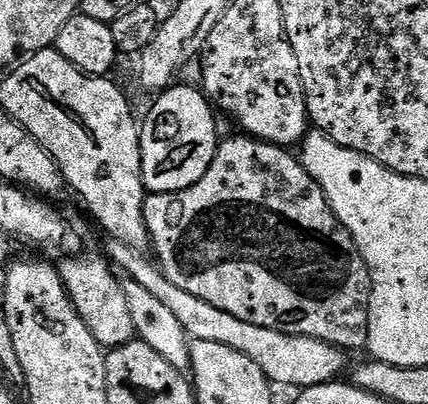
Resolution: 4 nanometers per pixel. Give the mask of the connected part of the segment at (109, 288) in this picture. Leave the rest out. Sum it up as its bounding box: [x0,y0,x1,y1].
[60,253,135,346]

